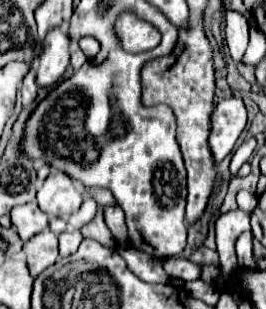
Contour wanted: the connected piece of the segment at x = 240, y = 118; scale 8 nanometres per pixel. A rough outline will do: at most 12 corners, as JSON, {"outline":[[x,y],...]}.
{"outline":[[243,99],[221,101],[211,115],[215,163],[233,149],[247,123]]}

